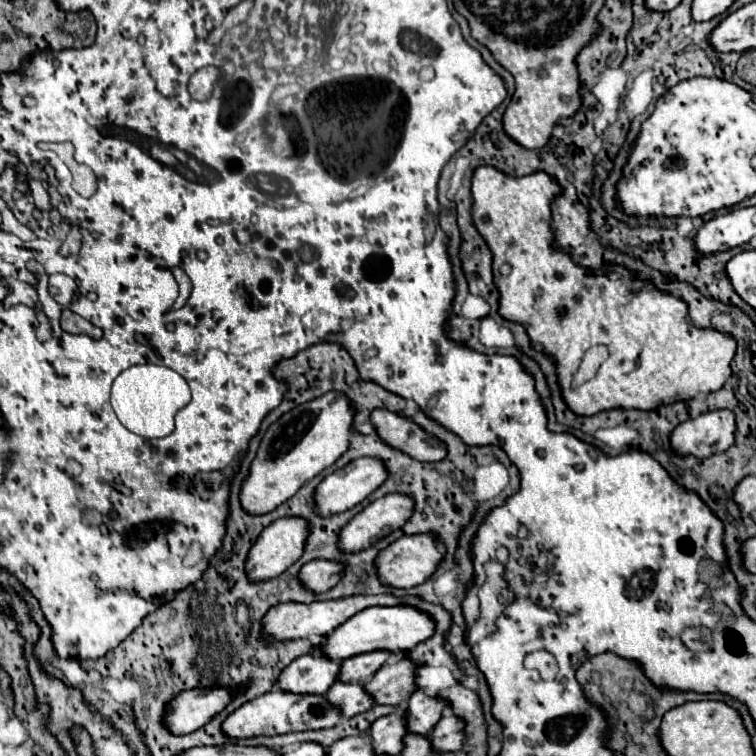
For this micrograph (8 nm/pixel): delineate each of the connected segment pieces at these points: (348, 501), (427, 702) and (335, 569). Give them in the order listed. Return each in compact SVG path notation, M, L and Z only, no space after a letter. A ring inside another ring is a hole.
M361 457L355 459L351 463L347 463L343 469L327 475L319 487L315 487L315 511L317 515L335 515L335 513L343 513L351 507L355 507L357 503L361 503L367 495L371 495L383 481L387 479L387 469L383 467L383 463L375 457Z
M415 691L407 705L407 731L417 735L429 735L431 727L441 719L441 711L447 703L439 697L427 697L423 691Z
M311 561L305 563L297 575L299 583L311 593L325 593L337 585L343 575L343 565L337 561Z

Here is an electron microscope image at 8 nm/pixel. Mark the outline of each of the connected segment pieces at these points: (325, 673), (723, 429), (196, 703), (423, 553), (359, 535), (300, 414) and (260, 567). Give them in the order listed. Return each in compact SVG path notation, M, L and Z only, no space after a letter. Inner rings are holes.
M315 651L315 653L303 655L303 657L295 659L291 665L287 665L283 669L283 675L279 675L279 679L277 679L277 687L281 691L295 693L295 695L323 695L337 681L337 675L339 675L339 663L329 661L325 655Z
M729 409L703 413L697 419L689 419L685 423L677 425L671 433L671 449L675 453L679 453L681 457L693 455L693 457L705 459L705 457L711 457L715 453L727 451L733 445L733 441L735 441L735 417Z
M191 689L181 691L167 703L163 721L173 735L193 733L203 727L213 715L217 715L231 701L229 689Z
M431 533L409 535L409 537L401 537L401 539L393 541L383 551L379 551L379 559L375 559L375 573L379 575L379 581L387 587L409 589L409 587L425 583L435 573L441 557L443 557L443 553L439 553L439 549L437 549L435 535L431 535Z
M391 493L369 503L339 533L339 549L343 553L357 553L371 547L379 539L387 537L389 531L403 527L411 517L411 511L413 499L399 493Z
M331 391L313 401L297 405L281 415L263 435L249 475L241 483L241 507L249 515L265 515L291 499L305 481L333 465L349 447L353 405L343 393Z
M289 517L289 519L273 521L269 527L263 529L263 533L257 537L251 551L247 553L247 561L245 561L247 579L251 579L251 583L259 583L259 581L279 577L287 567L291 567L301 557L307 535L309 535L307 521L301 517Z

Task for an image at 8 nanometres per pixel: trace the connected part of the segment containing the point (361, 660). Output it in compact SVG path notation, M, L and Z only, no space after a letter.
M371 651L363 655L355 655L343 661L343 675L339 675L339 681L343 683L367 683L371 675L387 661L391 653L389 651Z

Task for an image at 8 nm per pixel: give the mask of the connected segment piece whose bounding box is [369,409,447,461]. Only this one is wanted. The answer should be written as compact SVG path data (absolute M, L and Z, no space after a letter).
M375 409L371 411L369 421L389 447L403 451L417 461L441 461L447 455L445 445L437 437L425 433L407 417L401 417L387 409Z

